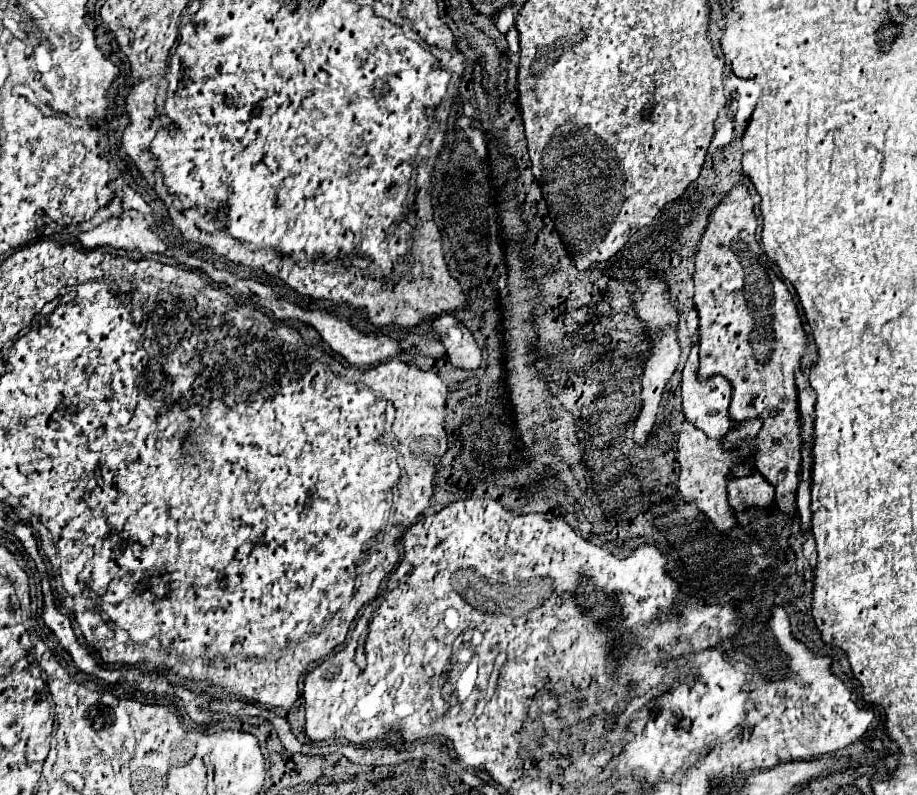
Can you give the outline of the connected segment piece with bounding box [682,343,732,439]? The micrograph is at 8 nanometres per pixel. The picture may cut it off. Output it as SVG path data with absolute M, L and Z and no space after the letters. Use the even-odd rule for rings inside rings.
M698 343L692 345L692 351L688 355L688 361L682 369L682 403L684 403L684 415L686 421L694 423L698 429L702 429L712 439L720 439L730 429L730 399L732 399L732 385L726 377L714 375L708 379L698 379ZM710 411L718 411L716 415L710 415Z

